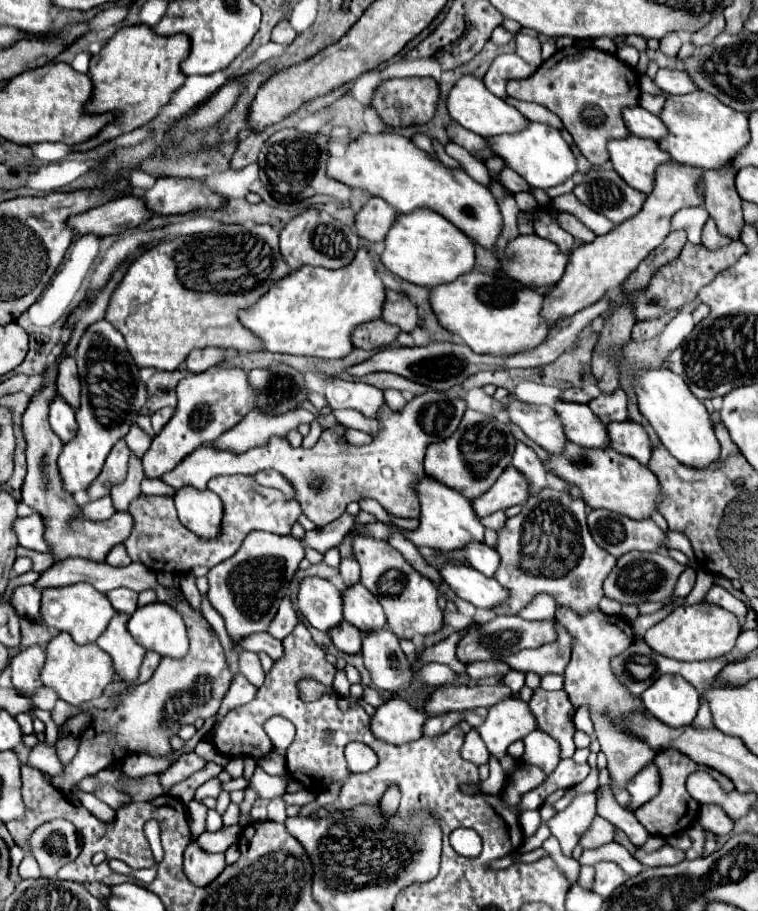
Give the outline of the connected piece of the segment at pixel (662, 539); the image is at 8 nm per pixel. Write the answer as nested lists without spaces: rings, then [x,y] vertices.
[[[591,510],[587,522],[593,540],[615,558],[631,550],[663,550],[667,544],[667,534],[653,520],[631,520],[609,510]]]

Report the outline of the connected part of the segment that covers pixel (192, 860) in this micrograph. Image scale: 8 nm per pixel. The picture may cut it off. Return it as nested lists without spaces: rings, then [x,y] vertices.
[[[191,838],[189,846],[185,850],[185,874],[187,878],[195,884],[195,886],[205,886],[209,882],[213,882],[226,866],[225,854],[211,854],[211,852],[203,852],[203,848],[199,848],[197,840]]]

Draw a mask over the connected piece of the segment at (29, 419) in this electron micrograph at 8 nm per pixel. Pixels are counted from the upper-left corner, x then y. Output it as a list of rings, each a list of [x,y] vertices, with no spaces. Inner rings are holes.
[[[63,354],[57,358],[55,366],[47,372],[45,384],[33,394],[25,414],[23,414],[23,434],[27,440],[27,476],[23,484],[23,502],[37,510],[45,518],[45,540],[51,544],[51,552],[55,554],[55,560],[65,560],[65,558],[89,558],[89,560],[105,560],[107,552],[115,546],[121,544],[133,528],[133,516],[129,512],[115,512],[111,520],[95,522],[95,520],[85,520],[85,518],[73,518],[77,514],[77,502],[63,492],[61,488],[61,478],[57,470],[57,456],[63,448],[61,440],[53,434],[47,422],[47,412],[51,406],[51,400],[57,394],[55,380],[57,380],[57,366]]]

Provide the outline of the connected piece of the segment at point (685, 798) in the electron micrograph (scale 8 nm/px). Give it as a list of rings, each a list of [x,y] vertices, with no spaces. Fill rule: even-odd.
[[[663,750],[663,752],[657,754],[654,762],[659,768],[659,774],[661,774],[661,792],[659,792],[653,800],[649,800],[647,804],[643,804],[643,806],[639,806],[639,808],[635,810],[637,820],[647,828],[647,832],[649,832],[651,836],[667,838],[667,836],[671,836],[671,834],[677,834],[681,828],[687,830],[687,828],[697,820],[697,812],[699,812],[699,806],[701,806],[701,804],[699,804],[697,800],[693,800],[693,798],[687,794],[687,790],[685,790],[685,780],[687,780],[687,776],[689,776],[691,772],[695,772],[695,770],[707,770],[707,772],[711,772],[711,776],[721,784],[721,788],[723,788],[725,792],[733,792],[733,790],[735,790],[733,782],[731,782],[727,776],[723,776],[721,772],[717,772],[717,770],[713,770],[713,768],[707,768],[707,766],[703,766],[703,764],[691,762],[691,758],[689,758],[689,756],[683,756],[679,750]]]

